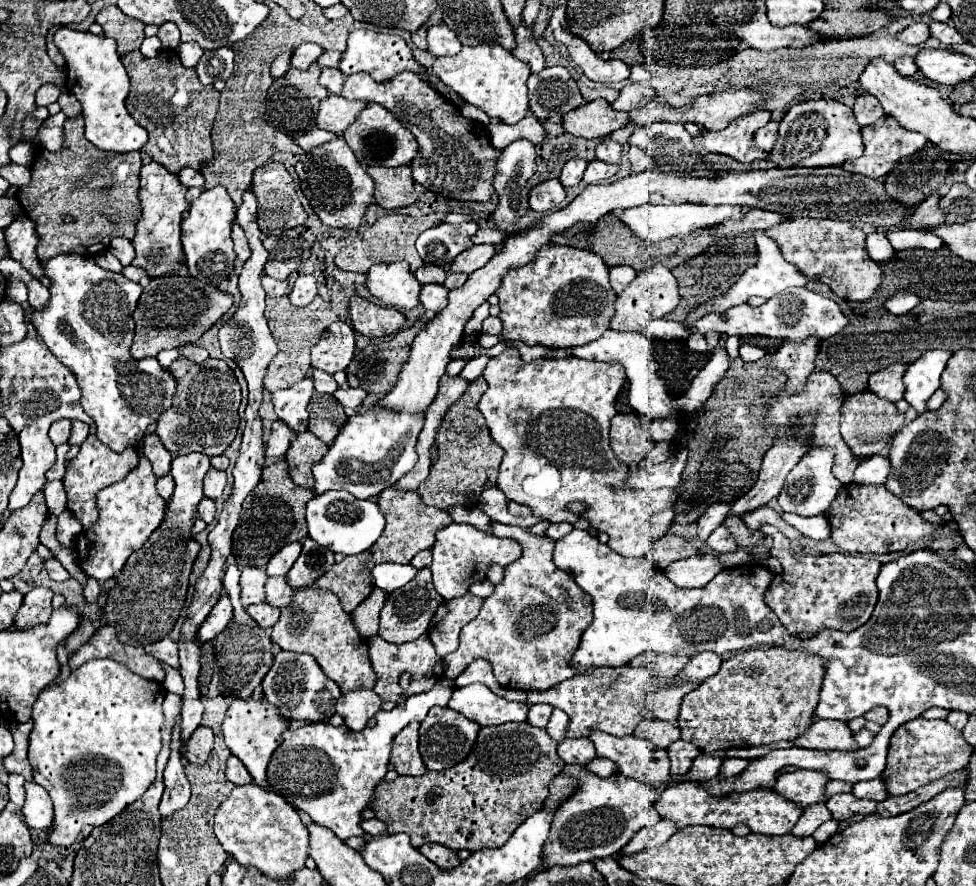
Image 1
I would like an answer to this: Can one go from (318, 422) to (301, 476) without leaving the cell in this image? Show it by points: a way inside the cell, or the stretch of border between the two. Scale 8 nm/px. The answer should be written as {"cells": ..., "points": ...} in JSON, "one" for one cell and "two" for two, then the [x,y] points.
{"cells":"two","points":[[308,431],[315,434],[315,436],[317,436],[319,440],[322,440],[325,444],[327,444],[328,447]]}

